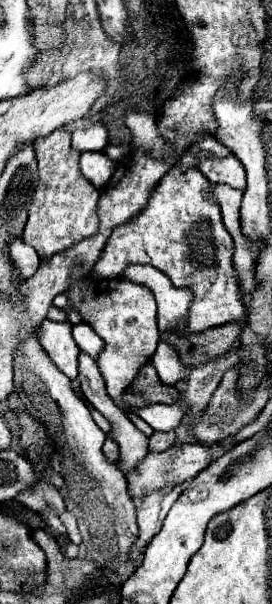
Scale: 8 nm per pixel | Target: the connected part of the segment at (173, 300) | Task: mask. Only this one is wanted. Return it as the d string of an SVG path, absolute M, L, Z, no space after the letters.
M130 266L124 272L124 278L152 290L156 296L160 332L182 327L192 302L192 294L188 294L188 289L175 287L164 273L153 266Z

